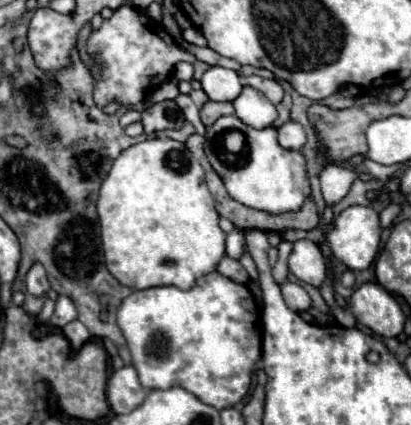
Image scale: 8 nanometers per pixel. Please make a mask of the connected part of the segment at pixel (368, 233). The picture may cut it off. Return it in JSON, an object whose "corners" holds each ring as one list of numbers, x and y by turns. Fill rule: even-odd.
{"corners":[[353,205,341,211,335,217,333,227,327,231,327,245,337,261,341,261,351,271,363,271,367,269,379,249,381,239,381,225,379,225,379,213,371,205]]}

